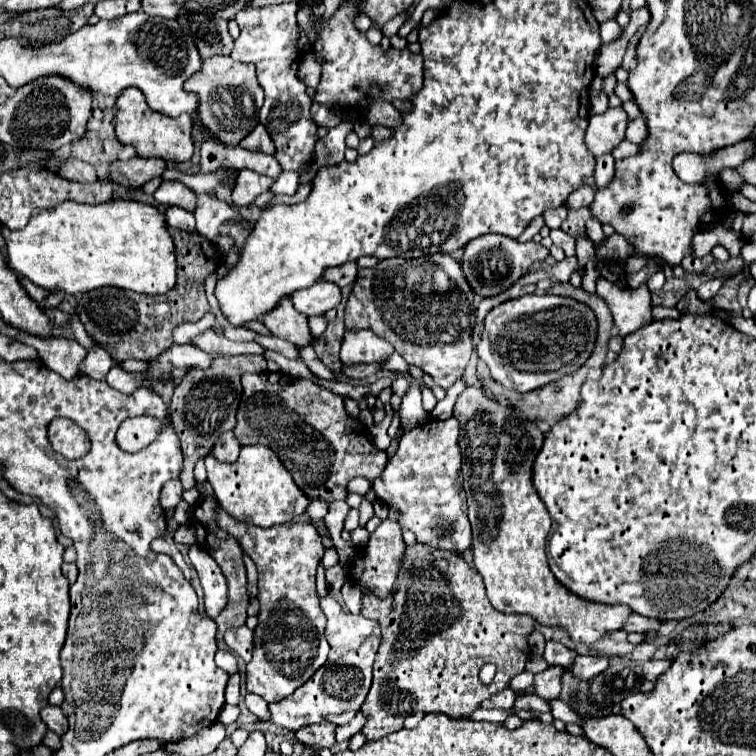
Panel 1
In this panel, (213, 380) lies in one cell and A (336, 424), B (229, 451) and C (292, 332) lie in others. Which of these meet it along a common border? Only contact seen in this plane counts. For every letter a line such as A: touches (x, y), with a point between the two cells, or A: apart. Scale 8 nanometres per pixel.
A: touches (242, 393)
B: touches (217, 439)
C: apart

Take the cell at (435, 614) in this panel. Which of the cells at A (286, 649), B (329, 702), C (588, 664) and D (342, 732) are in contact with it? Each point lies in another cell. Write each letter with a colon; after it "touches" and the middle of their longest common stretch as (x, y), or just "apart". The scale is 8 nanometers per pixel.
A: apart
B: touches (374, 662)
C: apart
D: touches (366, 719)

